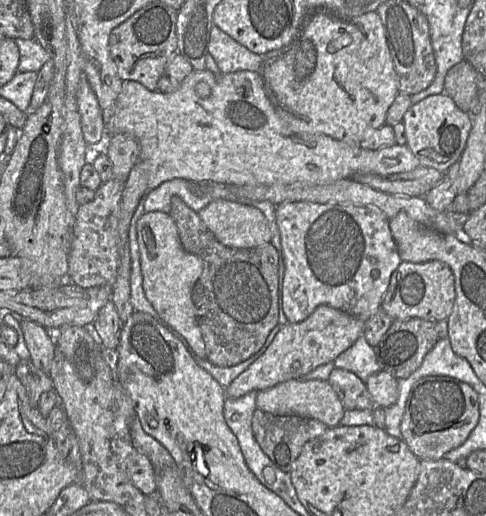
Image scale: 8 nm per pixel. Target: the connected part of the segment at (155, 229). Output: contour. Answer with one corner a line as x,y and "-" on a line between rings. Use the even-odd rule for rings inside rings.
145,212
136,224
137,240
141,258
143,289
148,301
159,316
185,340
191,352
206,358
206,349
193,303
193,289
203,271
203,262
195,254
187,252
181,244
177,225
169,213

